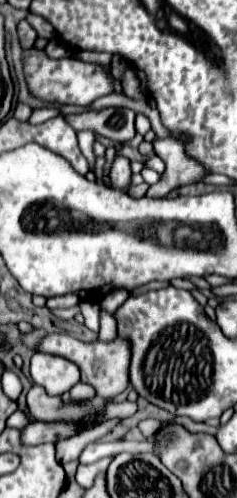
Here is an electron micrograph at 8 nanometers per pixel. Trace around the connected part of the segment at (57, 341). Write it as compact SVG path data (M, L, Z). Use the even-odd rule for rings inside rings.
M47 333L39 341L37 351L51 353L51 355L61 355L61 357L73 361L81 371L81 379L91 383L95 387L97 395L105 395L107 399L113 399L115 395L119 395L121 391L125 391L129 387L129 361L131 361L129 359L129 355L131 355L129 339L115 337L113 341L97 339L97 341L83 343L69 333Z

